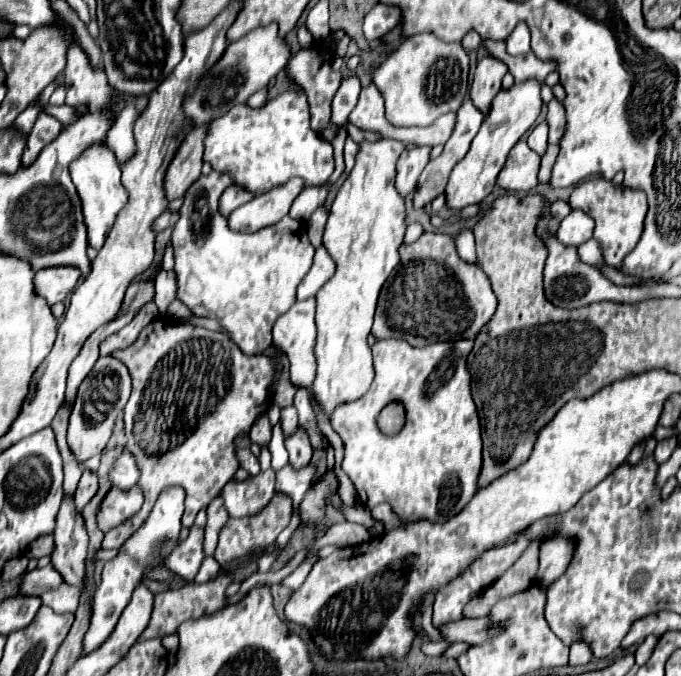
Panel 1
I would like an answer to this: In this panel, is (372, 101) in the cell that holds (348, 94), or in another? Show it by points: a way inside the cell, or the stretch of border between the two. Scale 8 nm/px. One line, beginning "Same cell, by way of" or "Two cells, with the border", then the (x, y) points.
Two cells, with the border (348, 122), (352, 110), (354, 110), (356, 104), (358, 104), (361, 88)

